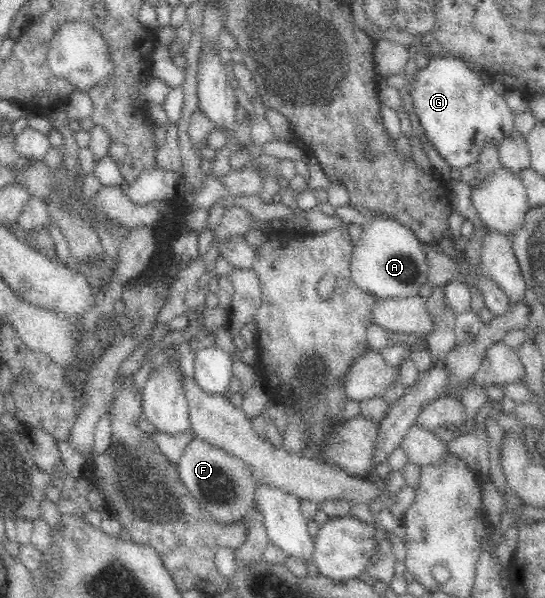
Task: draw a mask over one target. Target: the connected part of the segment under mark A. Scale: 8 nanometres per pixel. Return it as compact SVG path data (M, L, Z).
M368 216L365 226L361 228L362 233L360 233L358 240L352 244L350 260L348 260L352 282L364 293L370 293L383 299L418 294L420 287L427 284L428 269L426 268L428 265L426 265L426 255L420 247L420 241L413 231L387 216Z

